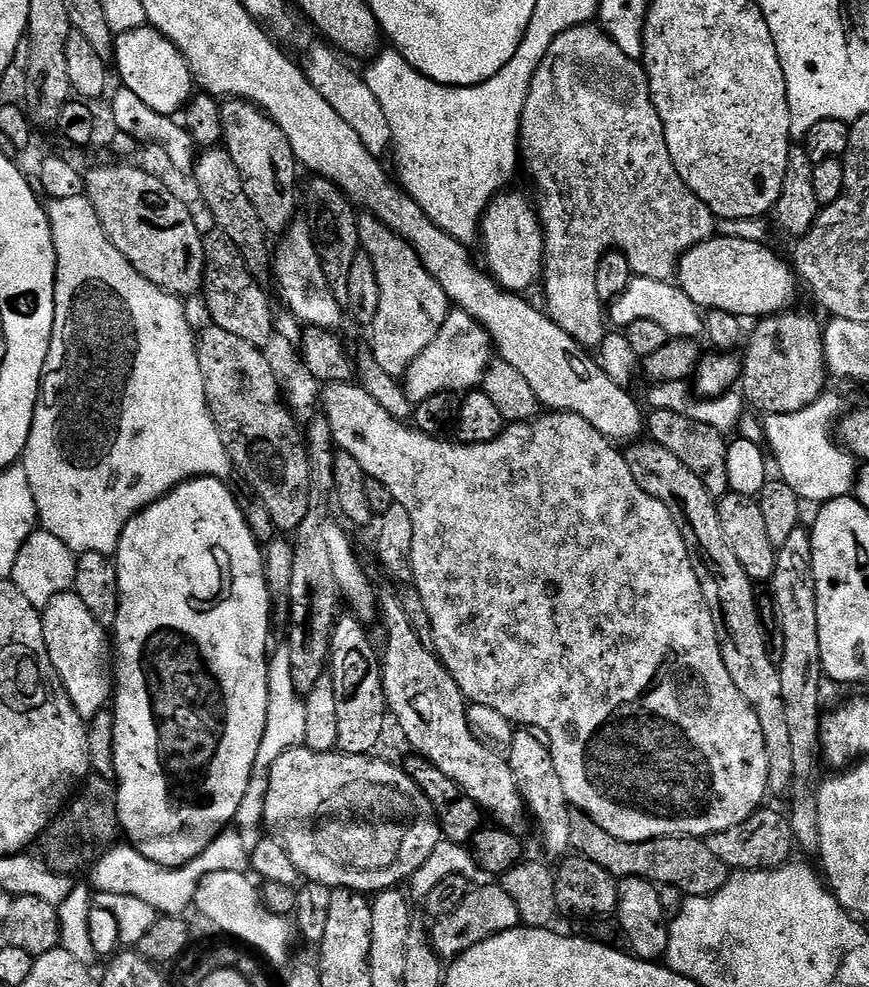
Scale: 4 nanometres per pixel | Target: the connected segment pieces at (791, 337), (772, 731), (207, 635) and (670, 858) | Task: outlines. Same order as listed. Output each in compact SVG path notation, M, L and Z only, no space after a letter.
M796 311L763 317L757 323L760 325L753 330L752 337L750 332L742 352L742 395L751 407L753 404L757 408L757 413L764 416L806 410L806 406L813 404L826 391L821 321Z
M632 442L627 445L626 455L630 474L634 474L634 482L638 482L638 486L642 486L642 490L646 490L646 494L650 494L650 498L658 498L658 502L662 502L662 506L666 506L676 520L678 530L688 547L692 563L698 569L698 582L702 586L704 601L710 606L712 617L716 620L716 637L720 643L722 662L726 662L726 671L734 681L734 686L738 686L738 694L742 694L742 698L746 698L746 702L750 702L754 714L758 714L758 726L762 726L762 738L766 738L769 793L773 797L780 796L783 792L785 795L791 789L794 780L794 749L790 743L790 730L786 723L786 702L782 702L780 669L777 661L772 660L768 653L768 638L764 635L764 620L762 615L760 616L759 606L756 605L756 592L752 589L755 588L754 582L746 574L746 570L742 570L742 562L738 562L738 558L734 558L734 550L730 550L730 546L722 534L722 526L716 509L717 497L709 494L706 486L702 486L702 478L698 478L698 474L694 474L694 470L690 470L682 462L678 462L678 458L674 458L674 454L670 454L670 450L666 450L660 444Z
M196 476L171 488L162 499L155 500L150 507L132 517L132 521L122 530L120 545L114 553L120 591L118 618L114 625L113 762L118 781L116 809L120 831L127 843L150 858L150 862L158 862L158 866L163 868L182 868L198 858L198 854L212 844L213 838L235 821L238 806L242 806L242 798L246 794L246 786L250 786L255 773L258 746L262 746L262 734L266 730L270 659L268 631L274 625L272 596L264 577L261 545L257 544L254 534L250 534L250 526L246 526L237 493L232 493L224 484L227 483L219 476Z
M572 810L570 814L571 851L584 856L597 866L602 866L610 875L625 880L626 878L642 878L651 884L674 886L685 897L713 896L722 886L726 886L730 870L722 862L722 858L710 851L707 842L691 836L667 836L661 840L646 842L622 842L614 838L614 834L606 834L602 826L594 823L586 813Z

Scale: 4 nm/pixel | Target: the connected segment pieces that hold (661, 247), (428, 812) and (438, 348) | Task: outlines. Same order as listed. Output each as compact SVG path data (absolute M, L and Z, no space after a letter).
M580 24L577 28L568 28L550 46L546 58L538 66L534 74L534 82L530 82L530 90L526 94L526 102L520 119L520 154L522 157L522 168L532 175L532 184L536 187L534 203L540 214L540 225L544 227L544 274L542 277L542 289L544 296L548 299L546 311L554 323L574 342L578 342L589 350L599 349L604 341L606 327L606 308L598 298L598 286L596 285L596 271L600 265L600 259L605 252L613 250L622 252L632 267L633 277L645 276L655 280L671 281L675 277L676 269L680 267L680 260L694 246L711 240L718 228L717 217L707 206L695 196L682 182L674 162L670 158L670 150L666 146L666 134L662 122L658 118L658 110L652 101L648 76L644 73L644 65L641 61L631 60L614 42L605 34L604 29L592 24Z
M301 746L286 750L286 754L282 754L282 758L278 758L278 762L274 762L274 766L268 771L264 828L279 840L280 845L286 850L286 854L290 854L290 862L294 862L294 866L299 870L301 877L305 881L320 883L328 889L349 888L355 892L377 894L385 889L395 889L397 886L403 885L418 871L422 866L422 862L426 862L426 858L430 858L430 854L434 854L434 846L440 844L442 839L440 824L436 820L436 815L426 798L426 794L422 794L422 790L409 778L403 767L396 765L395 768L390 761L375 760L376 758L372 754L367 756L347 756L347 754L339 750L315 752Z
M459 310L449 311L438 338L414 358L412 365L404 371L402 385L405 394L415 406L434 394L454 392L463 394L479 389L484 383L486 370L494 359L494 345L490 334L470 314Z

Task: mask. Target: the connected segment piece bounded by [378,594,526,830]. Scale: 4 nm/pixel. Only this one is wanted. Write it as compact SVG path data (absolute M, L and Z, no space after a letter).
M399 595L379 597L379 619L384 619L384 628L388 633L384 636L384 650L382 646L382 667L380 677L384 679L384 697L388 703L388 711L391 719L400 723L406 739L412 743L411 751L429 760L446 778L450 778L459 788L469 796L481 813L493 816L495 823L501 828L520 830L526 820L526 809L518 784L515 782L514 773L507 759L497 749L489 748L472 733L472 727L468 721L468 704L464 699L458 682L446 671L432 648L422 646L418 642L418 634L410 626L406 613L402 611Z

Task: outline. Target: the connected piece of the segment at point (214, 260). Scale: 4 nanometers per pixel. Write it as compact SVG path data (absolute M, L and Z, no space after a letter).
M219 230L204 236L204 287L202 297L208 307L208 320L229 334L235 334L256 348L266 346L274 332L274 307L268 301L265 285L250 274L238 246Z

